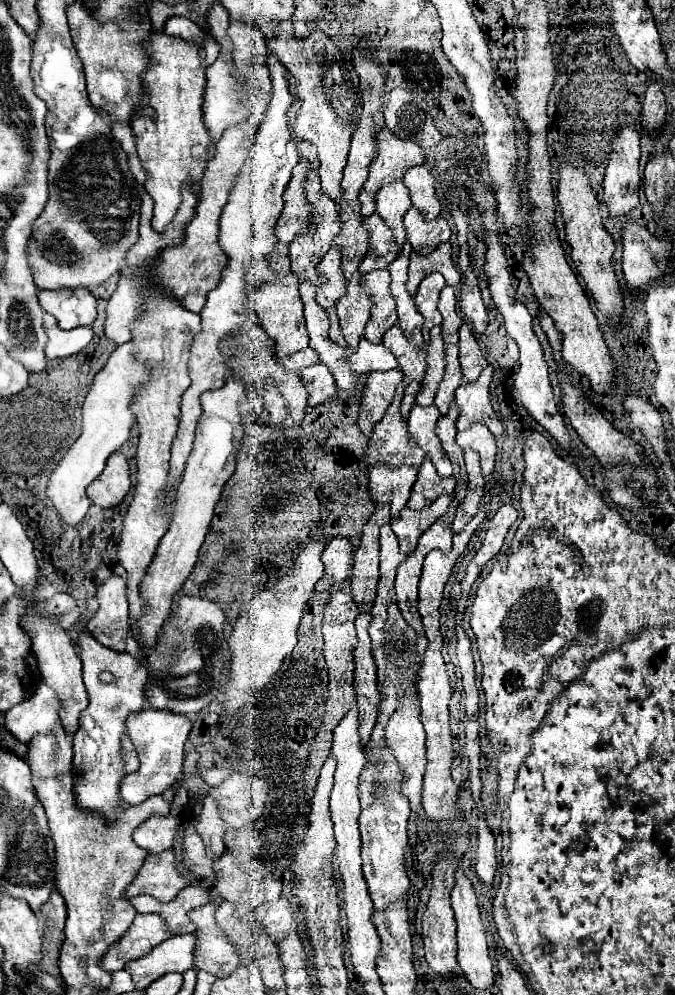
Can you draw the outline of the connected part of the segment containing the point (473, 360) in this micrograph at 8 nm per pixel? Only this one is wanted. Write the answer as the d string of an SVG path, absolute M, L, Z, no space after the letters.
M466 323L460 327L458 347L460 347L460 365L462 365L464 381L476 381L488 363L480 351L478 341L472 335L472 329Z

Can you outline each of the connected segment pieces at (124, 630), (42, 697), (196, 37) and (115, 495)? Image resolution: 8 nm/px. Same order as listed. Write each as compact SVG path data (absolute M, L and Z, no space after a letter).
M112 575L98 587L98 611L88 621L88 633L108 649L126 651L130 635L128 601L126 601L126 579Z
M44 681L38 683L32 699L12 707L6 713L6 729L22 743L28 743L34 735L50 735L60 723L60 699L52 687Z
M182 16L168 18L165 23L164 32L168 35L179 36L197 44L204 41L204 34L201 28L191 20Z
M114 453L106 469L90 483L88 497L98 507L114 507L118 505L130 489L130 471L128 461L122 453Z

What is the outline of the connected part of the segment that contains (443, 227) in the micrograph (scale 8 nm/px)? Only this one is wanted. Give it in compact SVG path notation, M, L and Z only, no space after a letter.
M410 207L408 213L404 215L404 227L408 233L410 245L420 253L434 251L440 243L450 241L450 235L452 235L450 225L442 215L436 217L434 221L426 221L416 207Z

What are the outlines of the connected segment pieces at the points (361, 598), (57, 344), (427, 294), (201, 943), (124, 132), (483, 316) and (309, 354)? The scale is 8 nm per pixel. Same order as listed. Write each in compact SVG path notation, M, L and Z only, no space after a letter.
M378 505L368 523L364 525L360 547L354 553L354 565L352 565L352 597L354 603L362 613L368 613L374 595L376 595L376 583L378 583L378 563L380 563L380 543L378 543L378 531L380 525L390 521L390 507Z
M46 315L44 319L44 331L48 335L46 343L46 359L56 359L56 357L70 357L78 351L82 351L94 337L90 327L78 327L70 331L60 331L56 325L56 319L52 315Z
M432 273L432 275L424 277L424 281L418 285L418 293L414 297L416 307L424 315L424 331L422 331L422 335L424 335L426 343L430 341L430 335L428 335L430 327L442 323L442 315L438 311L438 297L440 297L440 291L442 291L444 285L446 285L444 277L440 273Z
M214 901L192 909L188 915L192 919L192 923L196 923L196 935L198 935L198 939L196 939L196 969L204 969L216 977L228 977L240 967L240 951L238 951L238 945L234 945L226 937L226 933L218 927L214 915L216 915Z
M108 121L108 123L112 125L114 137L120 141L122 149L126 151L128 161L130 161L130 163L140 163L140 157L138 157L138 151L136 151L136 141L134 141L134 137L132 137L132 133L130 133L130 127L124 125L124 123L112 123L112 121Z
M456 223L456 237L460 245L458 253L458 269L462 271L464 285L462 285L462 295L460 295L460 311L470 319L472 327L476 333L484 333L488 327L488 311L482 301L482 293L478 287L478 279L470 269L470 259L468 259L468 225Z
M308 347L306 351L302 351L302 353L296 353L296 355L290 355L290 357L284 357L284 359L278 359L286 369L292 369L292 371L302 371L302 369L306 369L306 367L310 367L310 365L316 365L320 359L318 359L318 355Z

